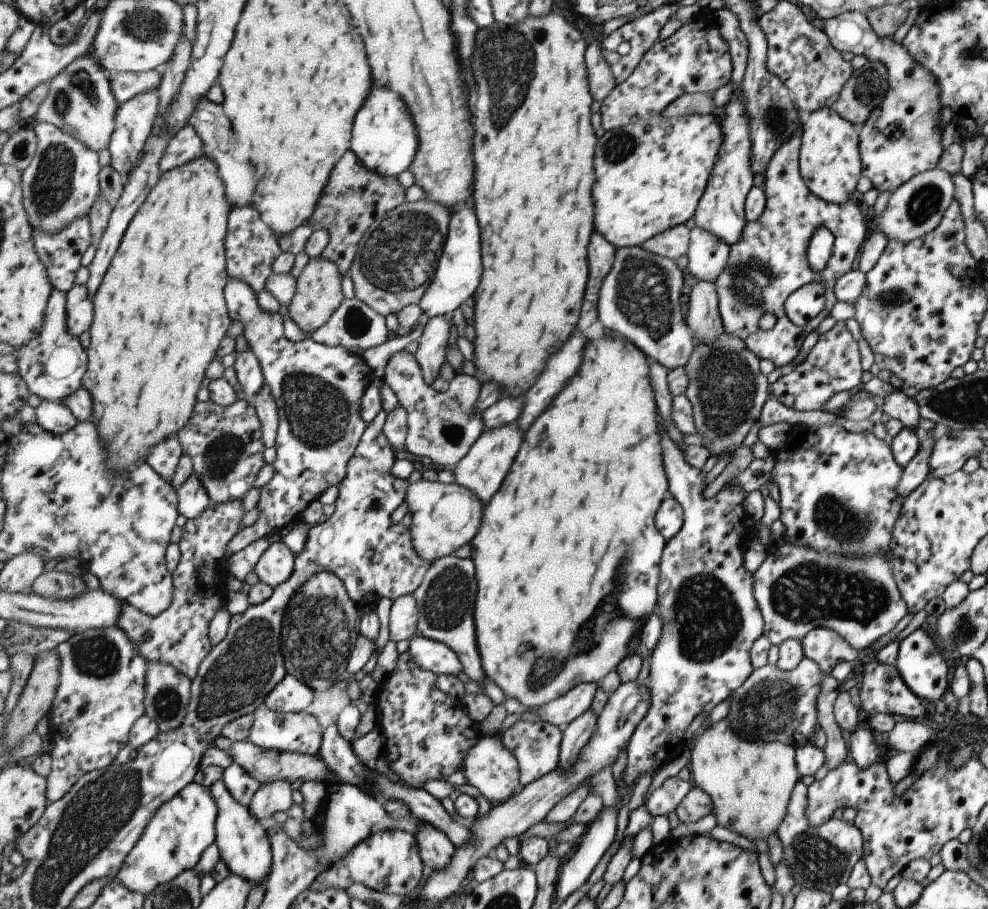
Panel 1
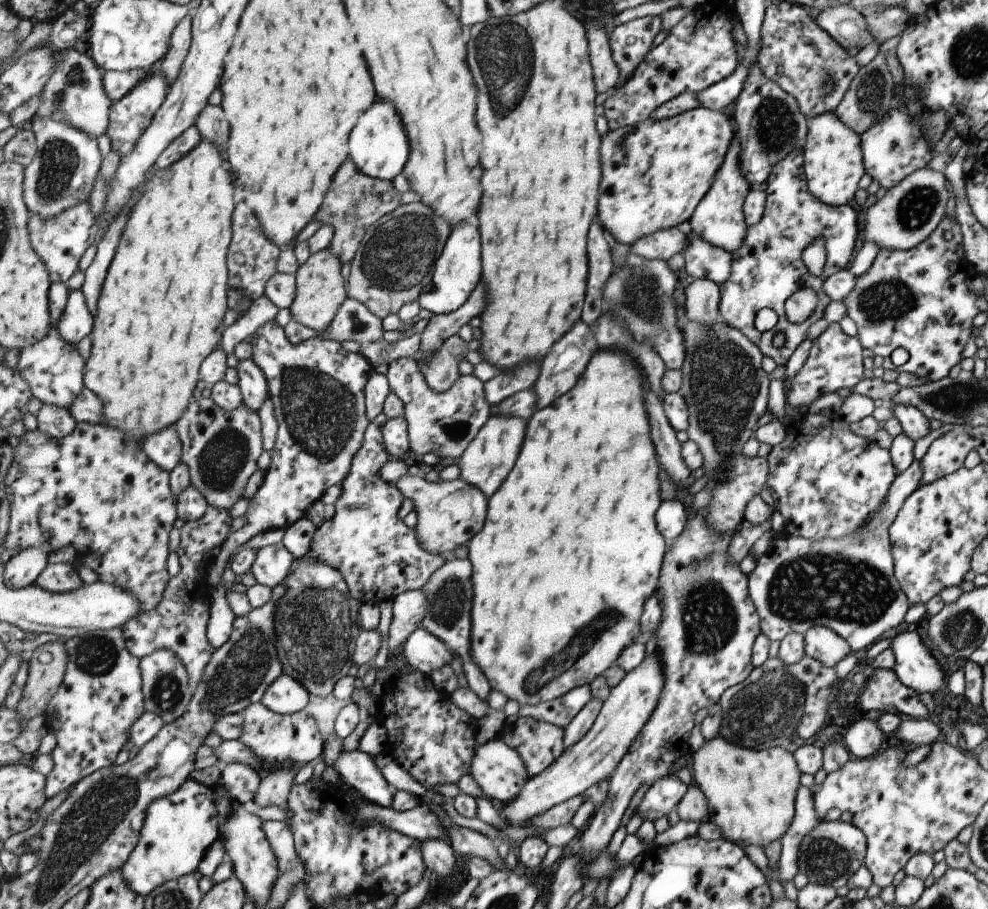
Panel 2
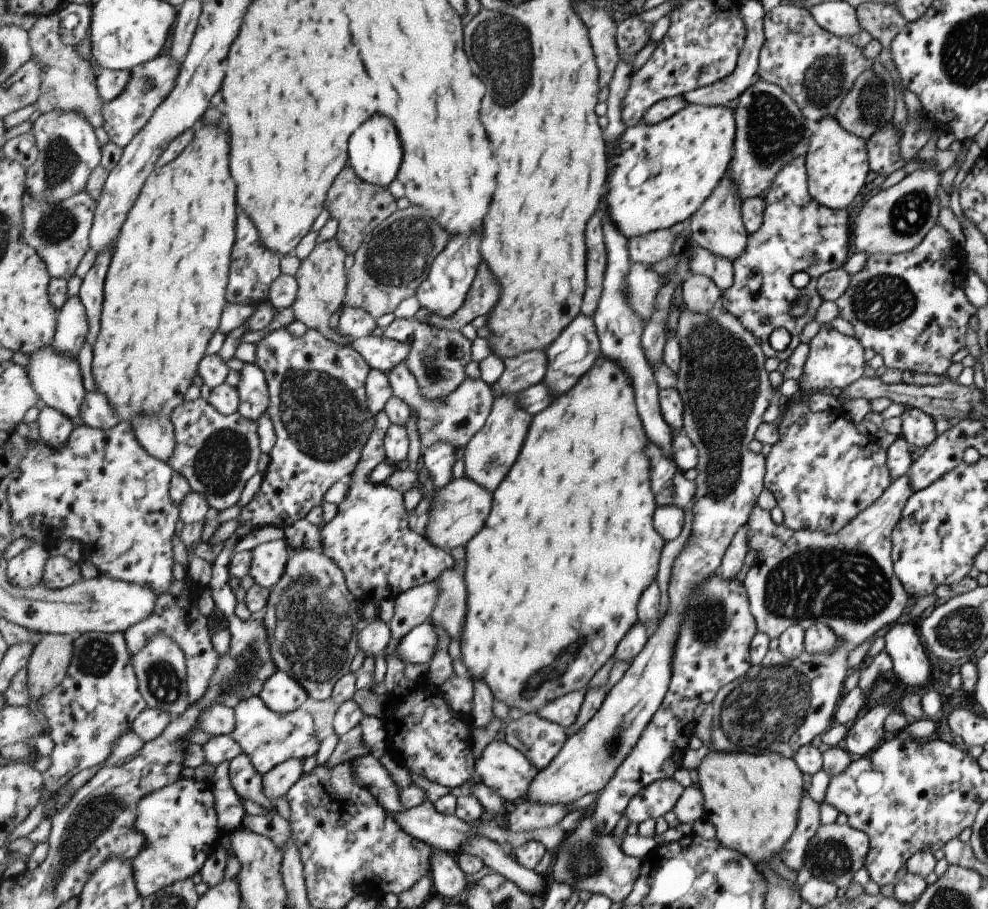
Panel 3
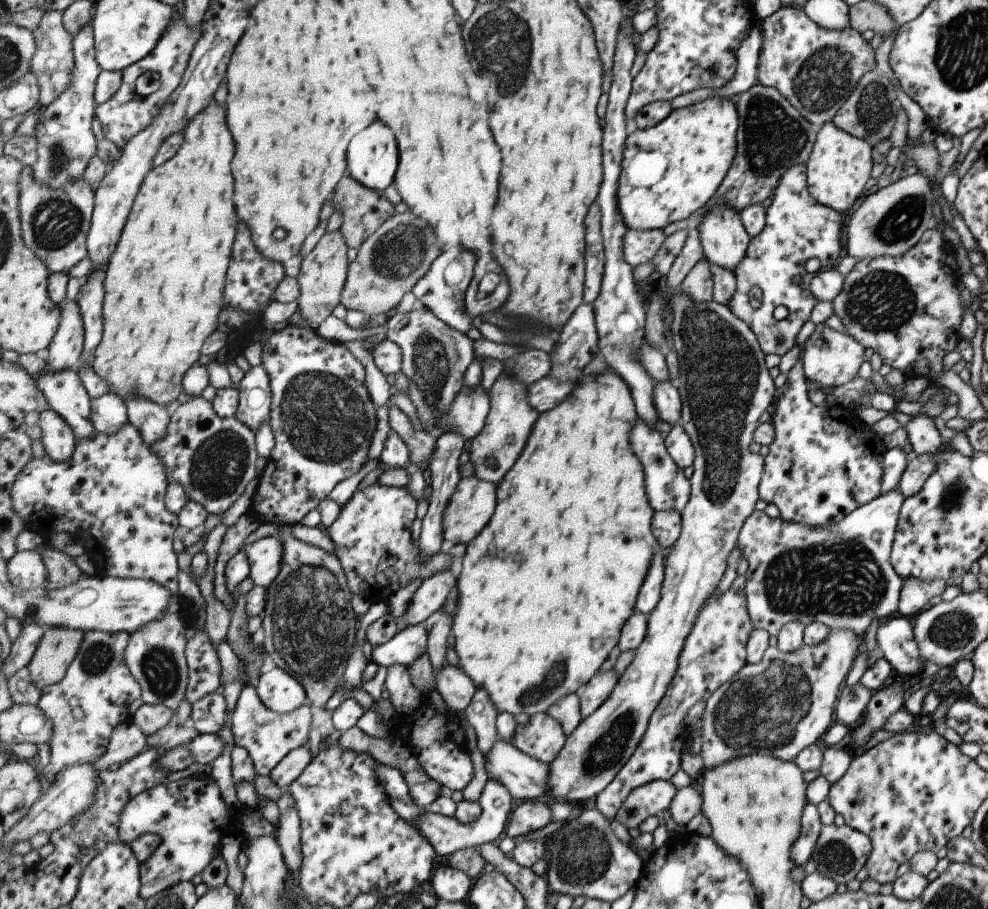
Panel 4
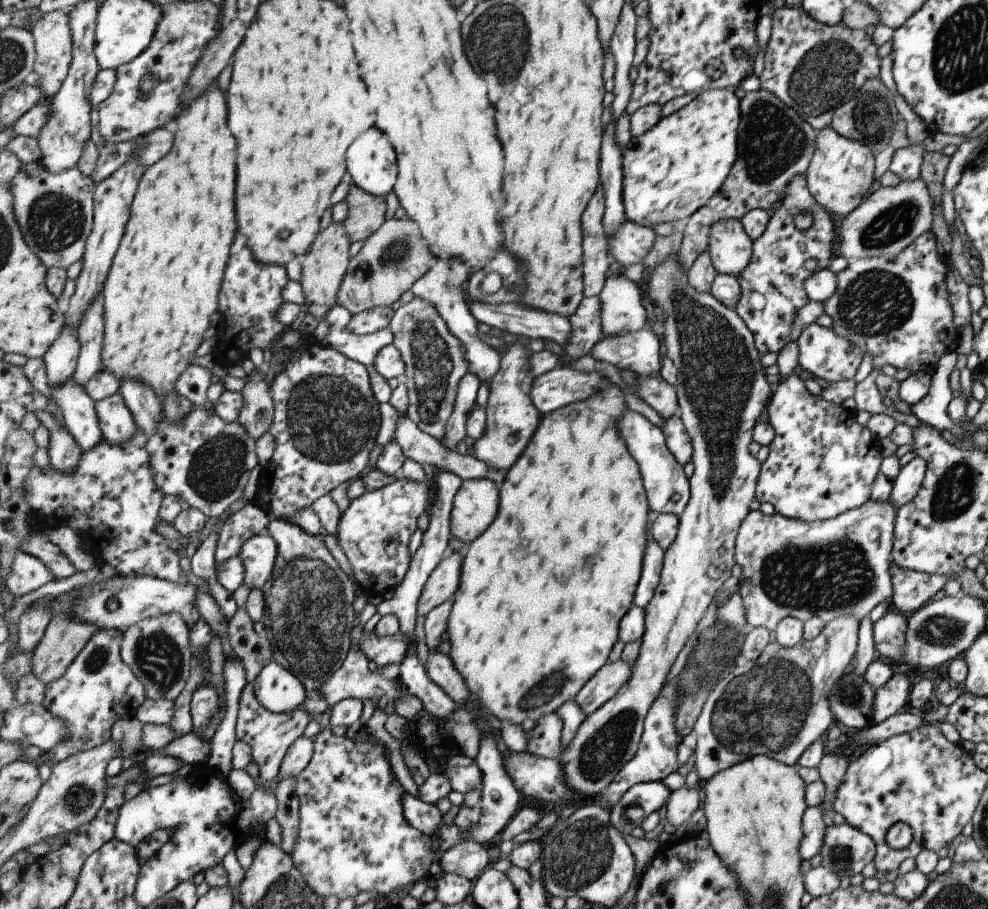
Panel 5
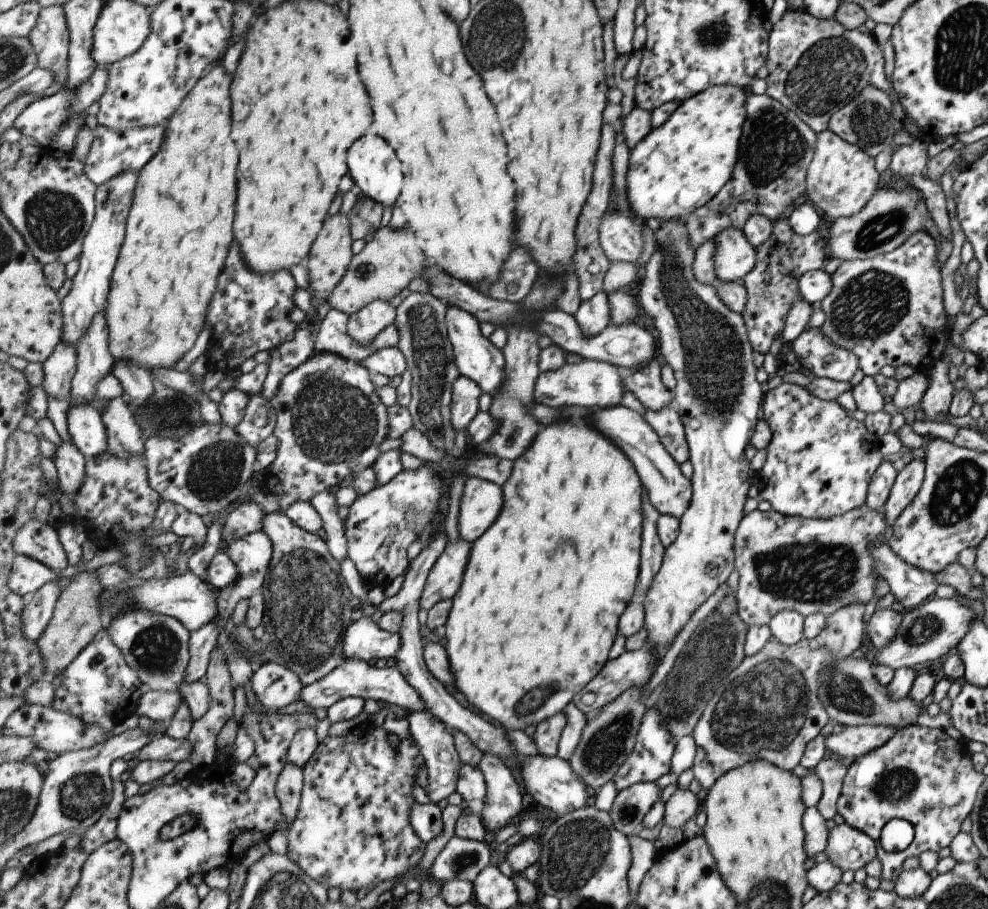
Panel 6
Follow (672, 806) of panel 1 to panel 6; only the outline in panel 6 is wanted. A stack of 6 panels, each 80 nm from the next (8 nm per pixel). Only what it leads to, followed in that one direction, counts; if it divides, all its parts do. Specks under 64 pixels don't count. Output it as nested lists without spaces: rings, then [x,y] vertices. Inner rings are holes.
[[[636,783],[615,797],[611,810],[613,824],[624,835],[635,836],[644,827],[644,818],[661,798],[662,788],[656,783]]]

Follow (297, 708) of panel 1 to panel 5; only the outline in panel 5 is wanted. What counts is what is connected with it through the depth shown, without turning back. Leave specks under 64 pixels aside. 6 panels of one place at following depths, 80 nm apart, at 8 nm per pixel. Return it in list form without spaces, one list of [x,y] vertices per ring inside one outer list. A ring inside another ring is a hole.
[[[275,660],[264,666],[253,683],[259,702],[274,713],[290,713],[308,697],[304,682]]]

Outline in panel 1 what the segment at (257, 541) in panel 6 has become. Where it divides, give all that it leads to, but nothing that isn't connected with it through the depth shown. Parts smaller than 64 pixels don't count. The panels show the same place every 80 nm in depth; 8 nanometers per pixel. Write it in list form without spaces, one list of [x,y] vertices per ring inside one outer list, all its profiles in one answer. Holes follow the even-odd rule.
[[[275,541],[263,554],[255,567],[260,581],[270,584],[273,588],[283,584],[296,567],[296,554],[283,542]]]

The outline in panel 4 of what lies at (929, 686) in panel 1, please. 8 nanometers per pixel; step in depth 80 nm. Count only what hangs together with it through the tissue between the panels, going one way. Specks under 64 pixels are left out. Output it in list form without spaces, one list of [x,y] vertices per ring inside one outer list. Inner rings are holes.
[[[899,614],[879,622],[875,642],[882,657],[892,669],[903,676],[913,676],[917,672],[929,672],[913,638],[910,618]]]

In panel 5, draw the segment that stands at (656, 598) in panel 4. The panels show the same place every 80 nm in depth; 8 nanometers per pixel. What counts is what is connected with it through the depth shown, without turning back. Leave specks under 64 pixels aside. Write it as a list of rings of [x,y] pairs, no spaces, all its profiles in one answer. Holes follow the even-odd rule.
[[[649,534],[648,550],[645,555],[644,569],[634,604],[645,610],[653,600],[661,582],[666,550]]]

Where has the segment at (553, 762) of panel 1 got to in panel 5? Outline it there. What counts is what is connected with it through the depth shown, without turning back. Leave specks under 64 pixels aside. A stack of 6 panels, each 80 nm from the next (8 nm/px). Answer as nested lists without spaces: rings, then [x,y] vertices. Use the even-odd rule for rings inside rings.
[[[557,712],[546,714],[527,732],[528,751],[546,759],[560,759],[564,753],[564,722]]]

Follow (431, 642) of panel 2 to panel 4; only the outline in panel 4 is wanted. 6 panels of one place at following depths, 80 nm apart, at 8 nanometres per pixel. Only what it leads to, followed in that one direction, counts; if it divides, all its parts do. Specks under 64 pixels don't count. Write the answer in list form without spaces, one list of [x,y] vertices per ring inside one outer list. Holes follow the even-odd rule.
[[[426,623],[410,626],[397,633],[387,644],[373,648],[372,658],[378,666],[389,668],[394,664],[409,667],[423,654],[428,654],[428,628]]]

